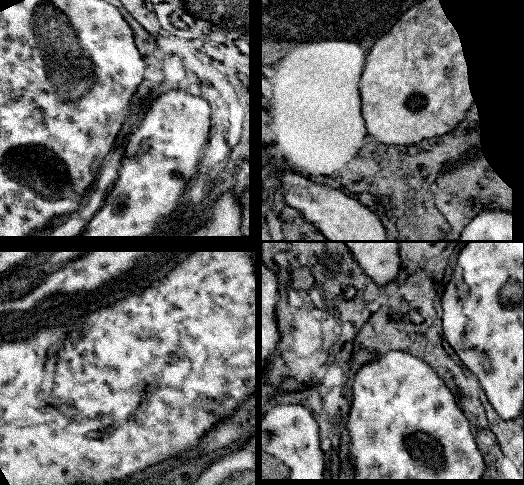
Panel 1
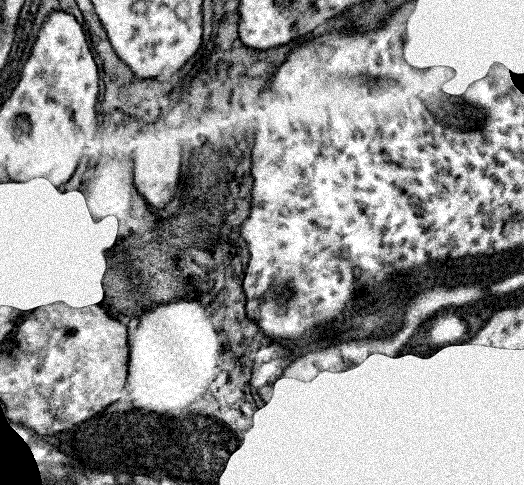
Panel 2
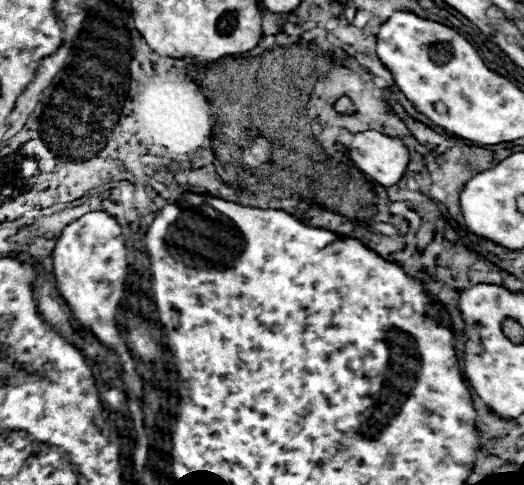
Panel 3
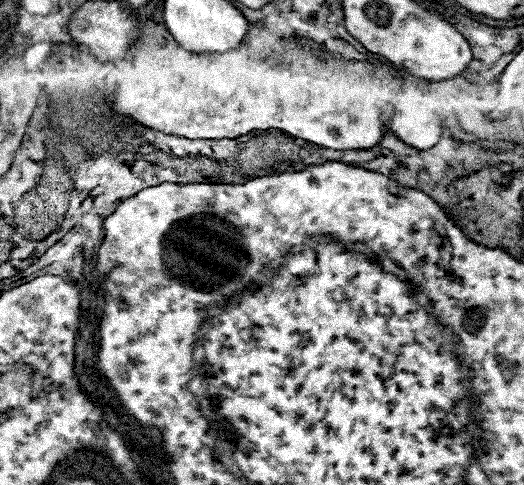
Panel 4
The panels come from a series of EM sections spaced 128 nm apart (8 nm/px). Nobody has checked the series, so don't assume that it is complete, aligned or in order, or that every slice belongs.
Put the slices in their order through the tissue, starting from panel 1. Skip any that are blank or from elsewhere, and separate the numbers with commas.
1, 2, 3, 4

